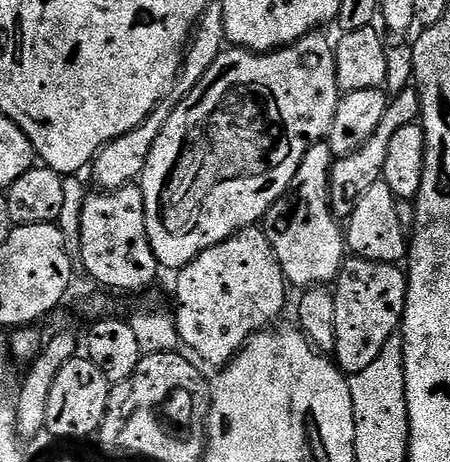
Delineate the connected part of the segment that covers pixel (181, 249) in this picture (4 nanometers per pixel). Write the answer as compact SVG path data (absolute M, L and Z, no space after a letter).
M323 32L308 33L298 39L294 45L286 45L283 49L273 49L270 53L253 53L251 49L225 48L223 53L214 59L210 71L202 75L202 79L194 88L179 98L172 106L170 119L166 119L166 127L154 139L154 147L150 147L150 155L146 159L146 167L138 178L138 184L146 203L146 235L150 239L150 247L154 251L156 261L165 270L179 271L186 268L202 251L230 239L238 231L251 229L263 222L275 201L281 200L292 185L294 175L298 175L298 167L310 151L312 145L321 144L327 138L330 127L334 123L334 111L338 111L338 103L342 90L336 82L336 50L333 42L323 37Z

